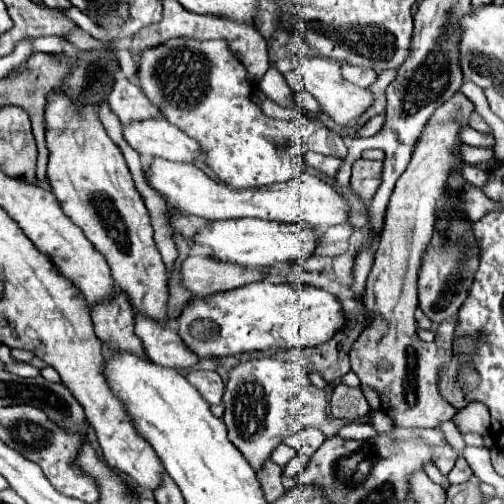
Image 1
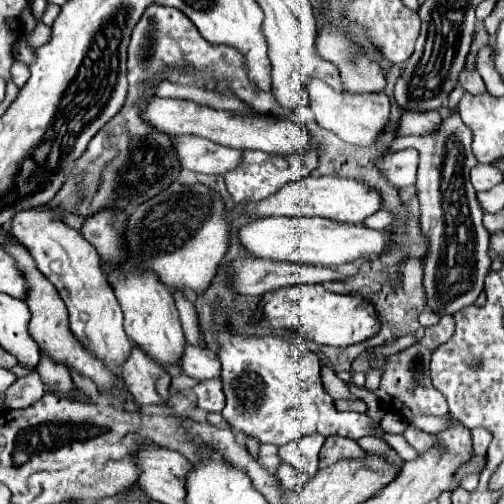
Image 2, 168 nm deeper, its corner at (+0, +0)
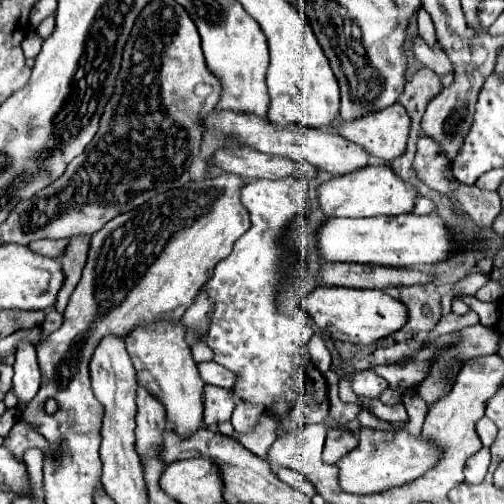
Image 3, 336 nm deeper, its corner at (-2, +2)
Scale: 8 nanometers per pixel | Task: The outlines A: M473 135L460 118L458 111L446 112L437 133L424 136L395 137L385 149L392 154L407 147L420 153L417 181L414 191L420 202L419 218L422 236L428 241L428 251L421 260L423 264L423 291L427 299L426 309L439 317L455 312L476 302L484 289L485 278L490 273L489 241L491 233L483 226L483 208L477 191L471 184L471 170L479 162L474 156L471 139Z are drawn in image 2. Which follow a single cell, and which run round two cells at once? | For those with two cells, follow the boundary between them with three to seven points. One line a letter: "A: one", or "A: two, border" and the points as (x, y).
A: one

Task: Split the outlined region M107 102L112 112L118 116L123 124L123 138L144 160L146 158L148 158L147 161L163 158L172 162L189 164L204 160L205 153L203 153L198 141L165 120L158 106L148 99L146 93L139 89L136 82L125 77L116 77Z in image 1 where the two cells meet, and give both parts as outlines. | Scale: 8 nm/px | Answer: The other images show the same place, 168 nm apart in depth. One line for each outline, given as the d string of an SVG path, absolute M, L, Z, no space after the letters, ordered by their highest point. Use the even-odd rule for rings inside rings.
M125 77L115 78L107 102L123 126L146 119L162 118L158 106L148 99L136 82Z
M163 117L127 124L123 126L123 135L128 145L147 161L163 158L195 164L205 158L197 140Z

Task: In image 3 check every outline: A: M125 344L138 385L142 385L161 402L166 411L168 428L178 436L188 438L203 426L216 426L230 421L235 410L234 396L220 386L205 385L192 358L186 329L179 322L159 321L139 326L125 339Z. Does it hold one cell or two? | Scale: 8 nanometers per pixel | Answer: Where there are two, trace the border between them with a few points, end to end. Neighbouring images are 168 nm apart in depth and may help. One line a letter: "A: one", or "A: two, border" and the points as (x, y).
A: two, border (205, 385), (202, 392), (202, 423), (204, 425)

